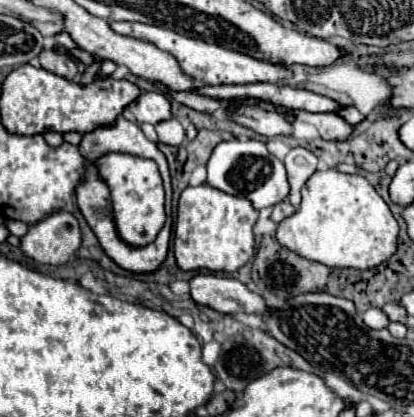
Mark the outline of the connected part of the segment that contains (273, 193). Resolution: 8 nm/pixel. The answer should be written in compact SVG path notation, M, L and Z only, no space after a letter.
M230 140L220 142L208 158L208 184L232 196L242 196L252 202L256 210L270 208L288 198L288 180L284 164L272 156L264 142L260 140Z

